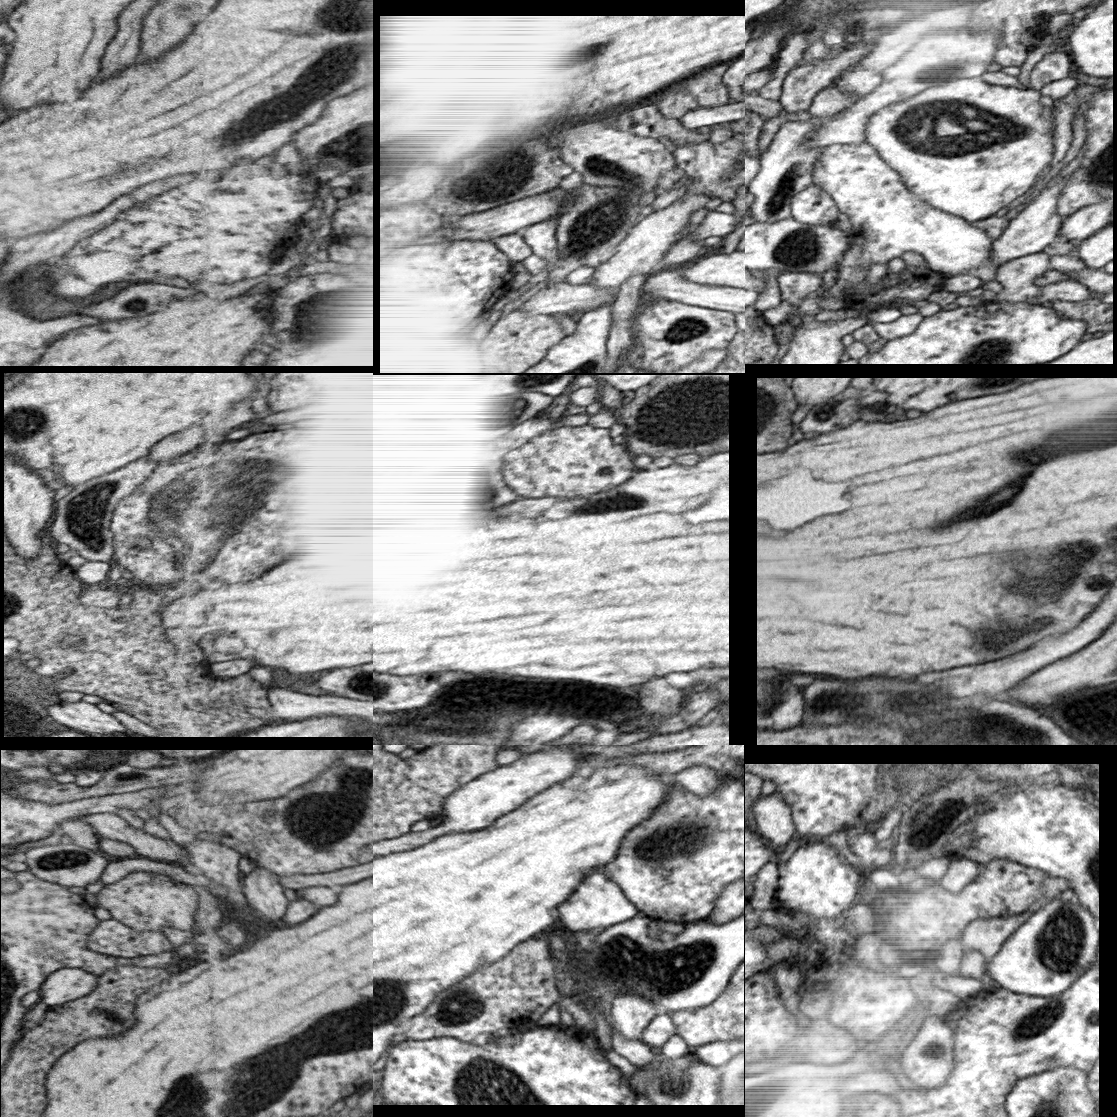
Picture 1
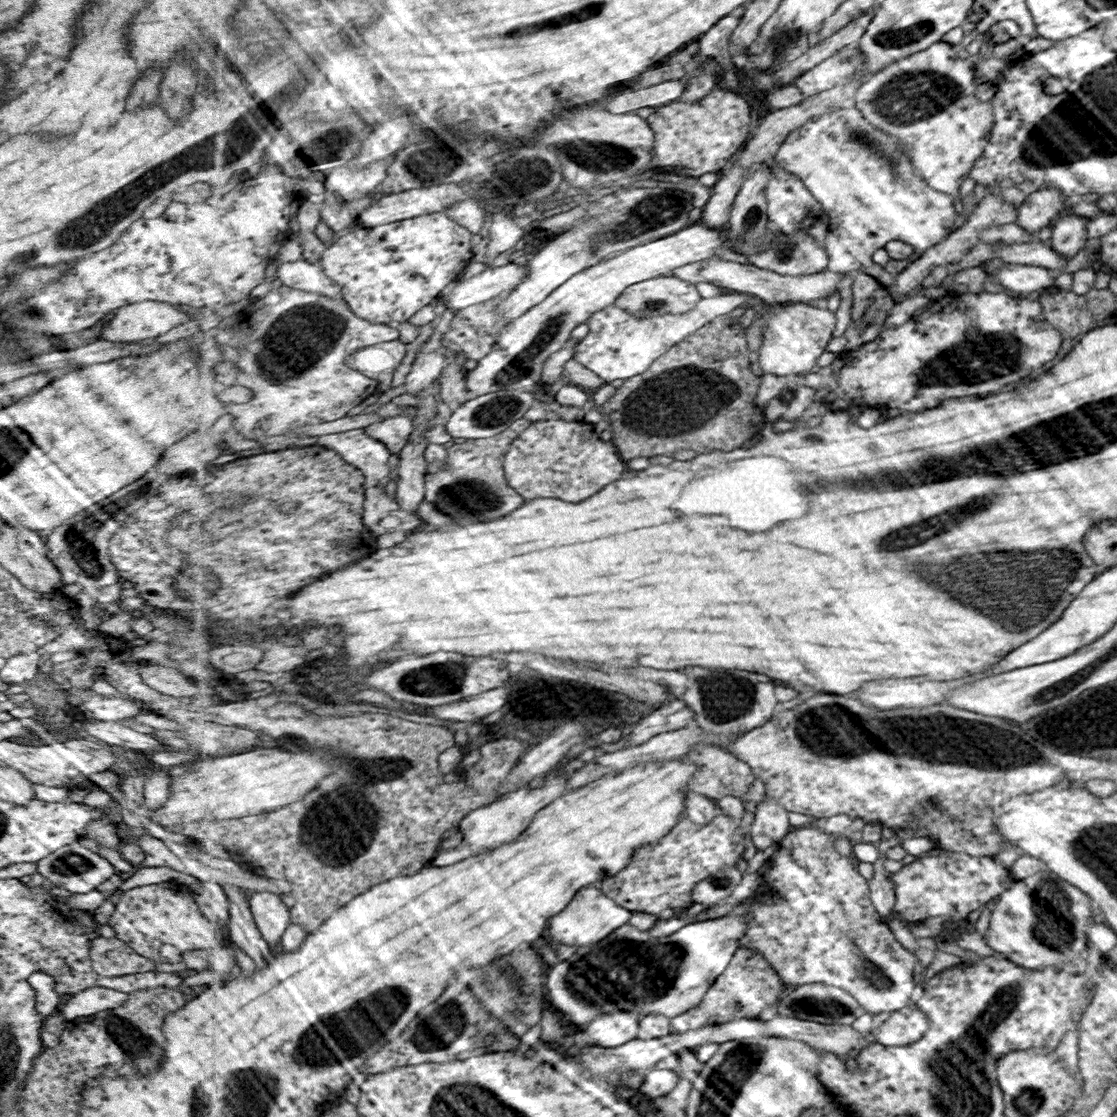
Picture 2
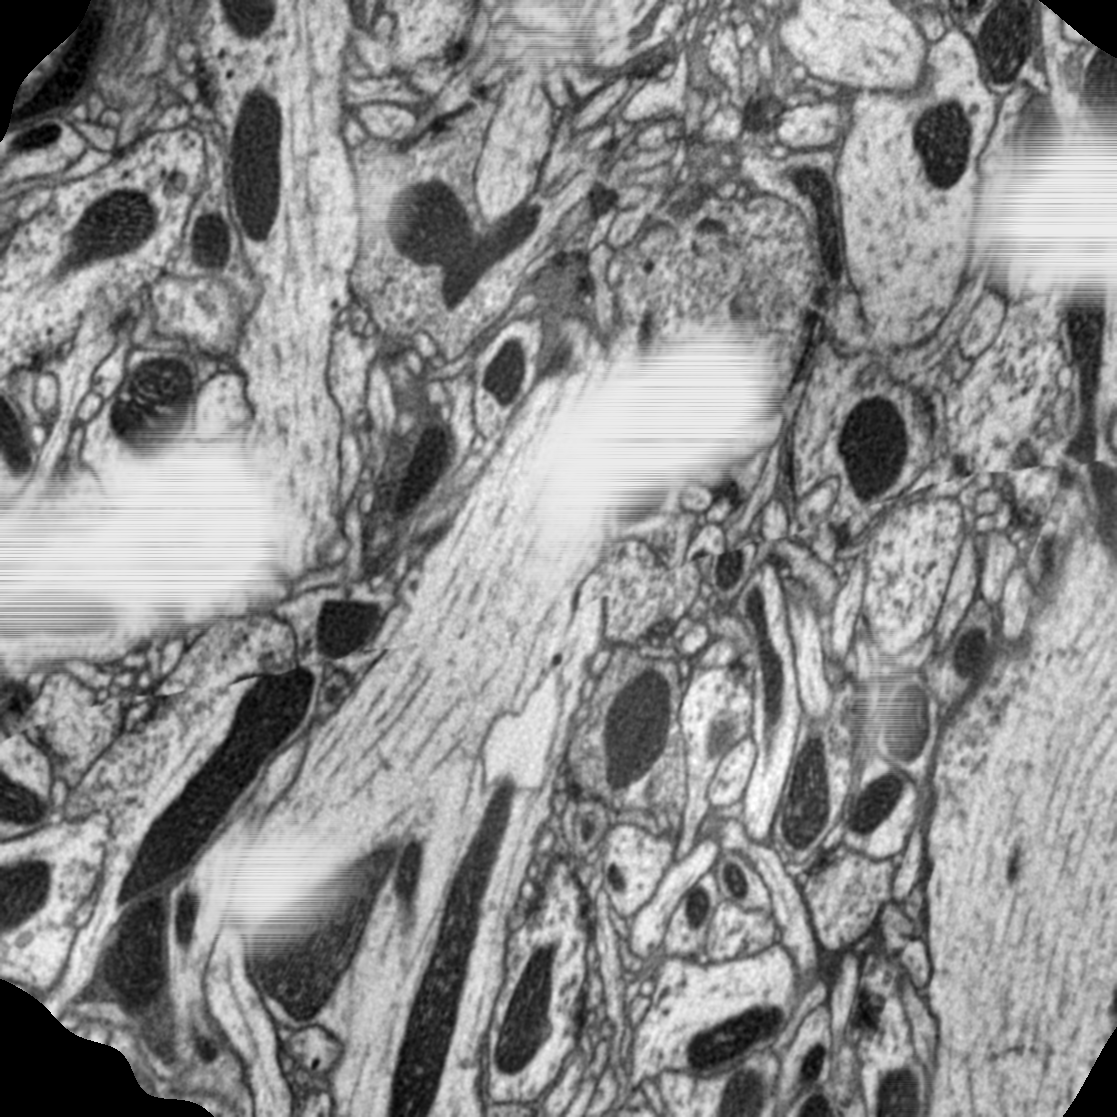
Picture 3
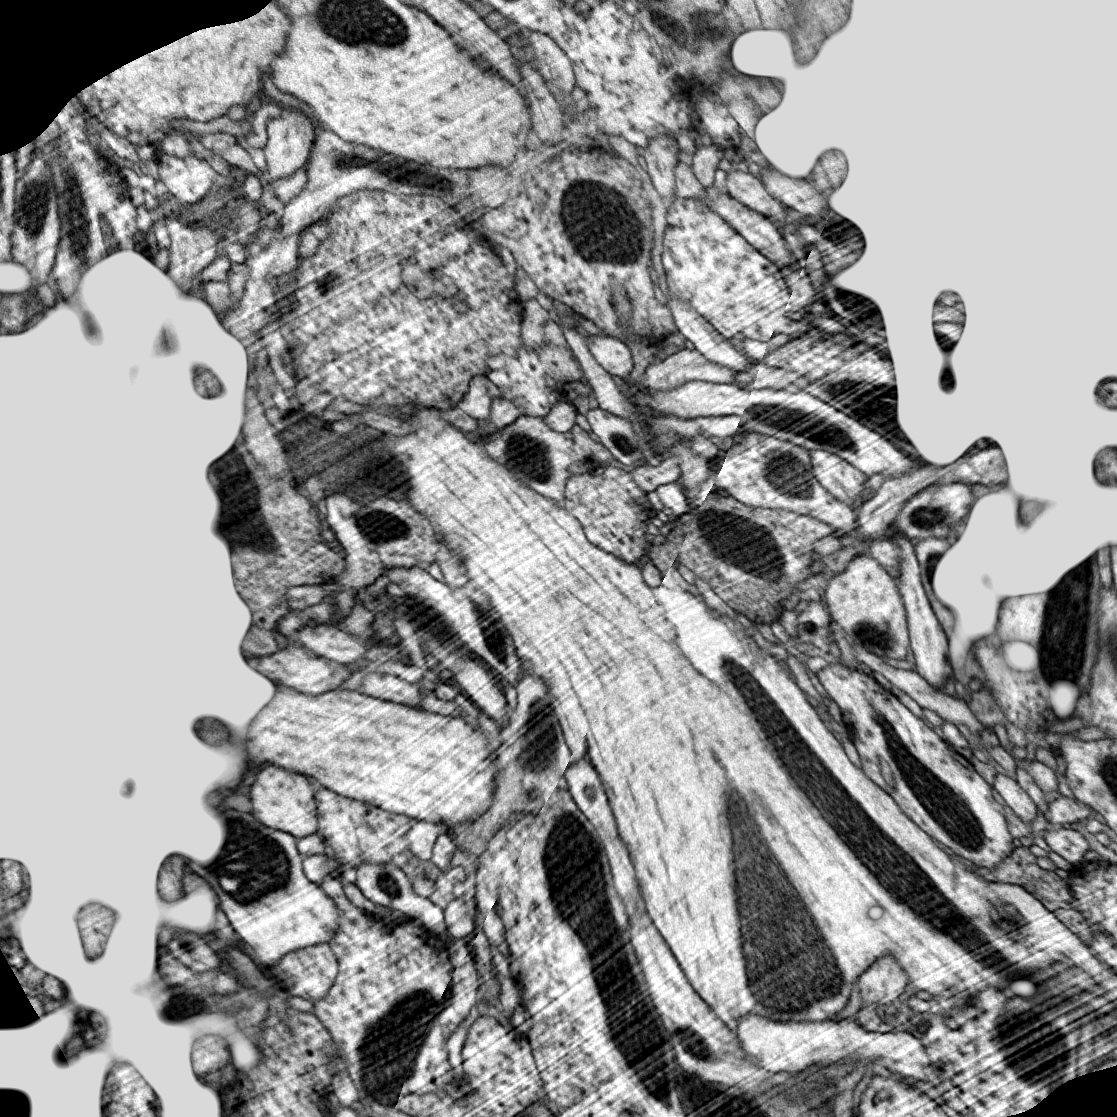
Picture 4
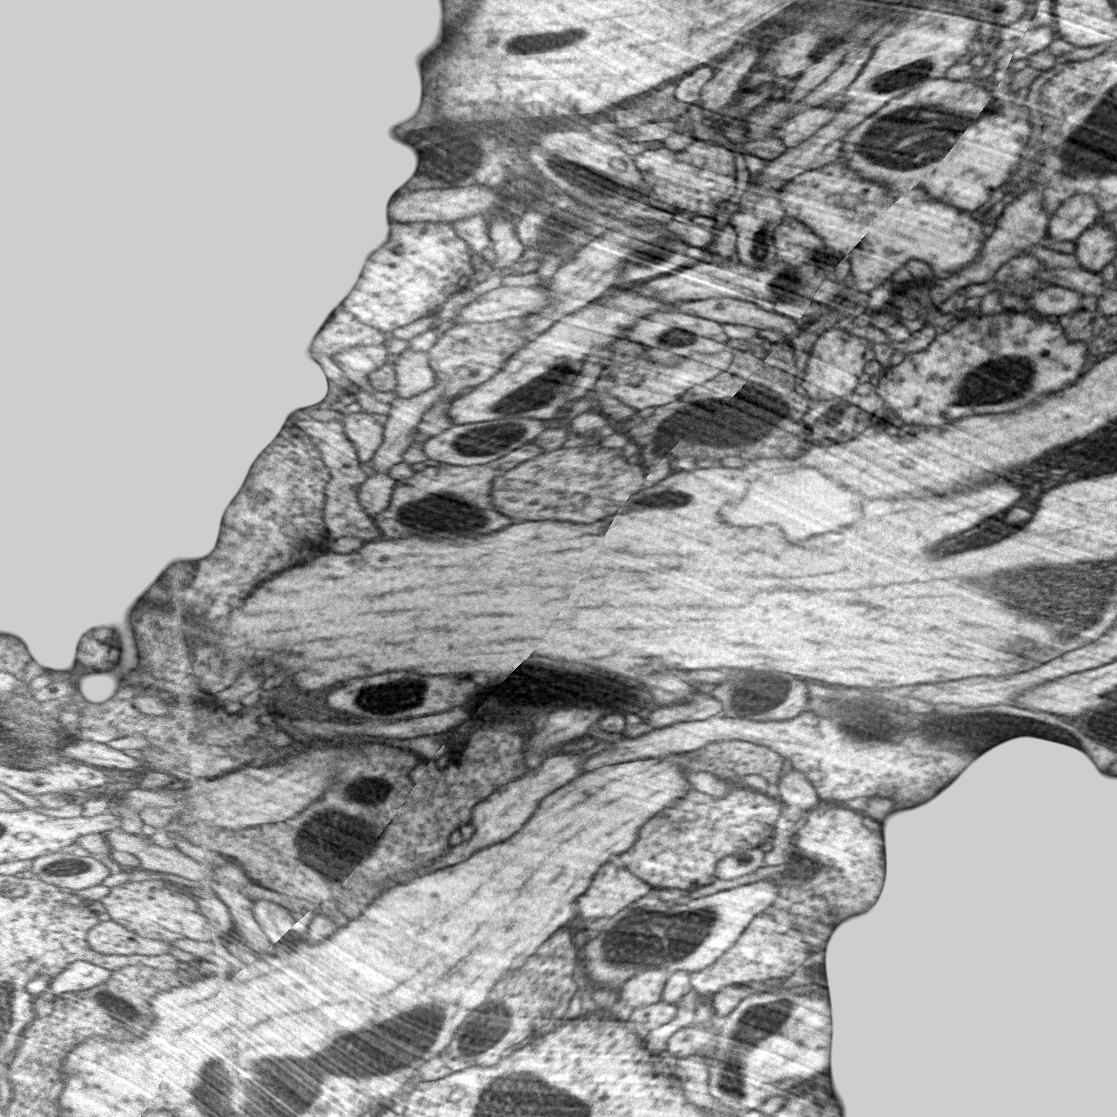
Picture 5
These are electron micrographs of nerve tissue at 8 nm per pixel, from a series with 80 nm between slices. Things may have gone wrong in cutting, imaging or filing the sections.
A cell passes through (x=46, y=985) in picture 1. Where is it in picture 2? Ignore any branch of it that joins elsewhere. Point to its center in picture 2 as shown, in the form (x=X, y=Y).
(x=88, y=1001)

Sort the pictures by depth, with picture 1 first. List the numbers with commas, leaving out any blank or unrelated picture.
1, 5, 2, 3, 4

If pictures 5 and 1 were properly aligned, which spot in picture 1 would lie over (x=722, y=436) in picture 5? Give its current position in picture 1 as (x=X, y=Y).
(x=679, y=436)

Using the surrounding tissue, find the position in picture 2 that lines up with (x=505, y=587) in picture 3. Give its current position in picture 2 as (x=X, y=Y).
(x=614, y=568)

